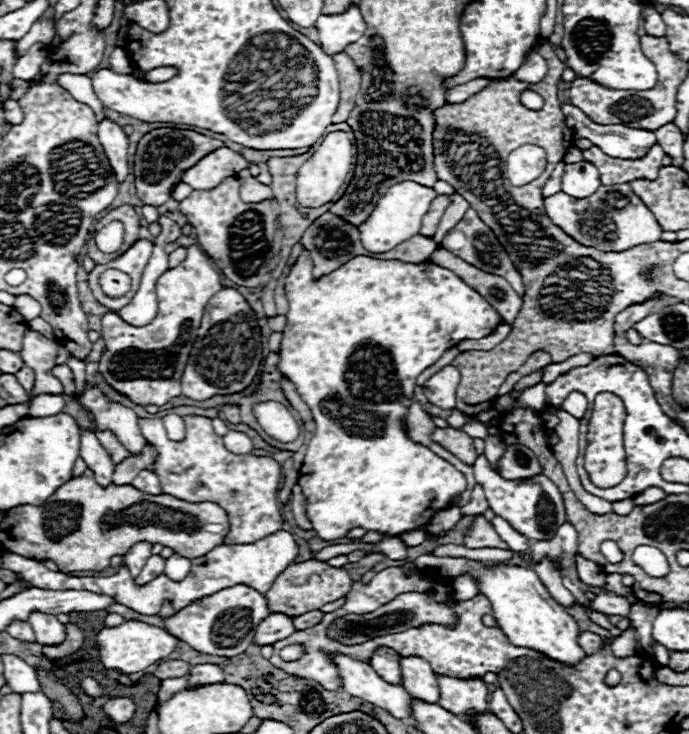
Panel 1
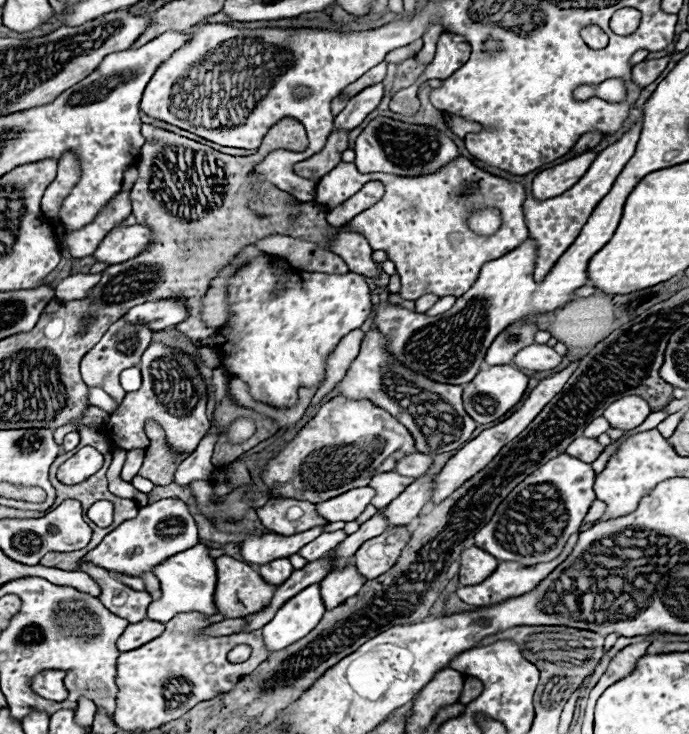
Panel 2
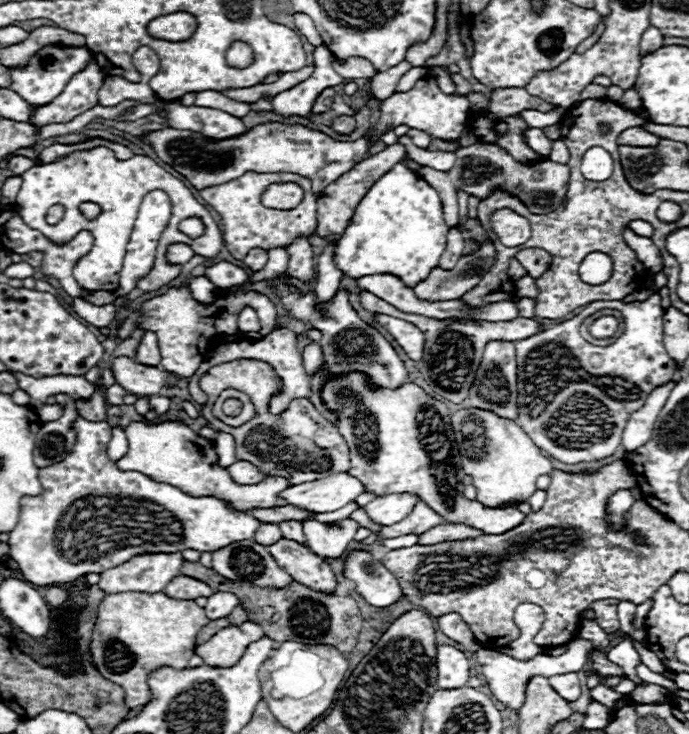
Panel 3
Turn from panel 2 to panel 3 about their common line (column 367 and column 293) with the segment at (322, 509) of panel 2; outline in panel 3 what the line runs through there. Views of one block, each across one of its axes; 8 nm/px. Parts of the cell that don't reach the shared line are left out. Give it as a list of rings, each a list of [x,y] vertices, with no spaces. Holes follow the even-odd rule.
[[[348,472],[328,476],[326,480],[290,486],[280,496],[290,504],[308,512],[334,512],[364,492],[364,486]]]

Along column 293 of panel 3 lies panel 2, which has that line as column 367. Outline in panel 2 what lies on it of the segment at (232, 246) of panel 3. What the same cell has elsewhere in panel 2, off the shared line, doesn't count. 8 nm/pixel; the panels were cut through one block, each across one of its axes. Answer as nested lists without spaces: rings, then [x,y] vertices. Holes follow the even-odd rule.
[[[464,156],[422,176],[396,176],[384,172],[360,174],[354,164],[340,162],[332,172],[320,178],[314,200],[320,208],[326,206],[326,210],[334,210],[372,180],[384,182],[386,194],[380,202],[354,216],[348,228],[362,234],[372,250],[384,250],[388,260],[396,264],[396,272],[402,280],[398,294],[406,300],[416,300],[424,294],[436,294],[440,298],[462,296],[474,284],[482,264],[504,256],[528,238],[522,212],[526,188],[474,166]],[[482,206],[500,210],[502,224],[492,236],[478,236],[468,228],[470,214]]]

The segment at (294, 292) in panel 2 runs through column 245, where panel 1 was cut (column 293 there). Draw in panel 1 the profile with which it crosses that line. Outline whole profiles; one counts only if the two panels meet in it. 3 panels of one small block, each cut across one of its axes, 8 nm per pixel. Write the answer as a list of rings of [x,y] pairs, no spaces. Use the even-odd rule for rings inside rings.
[[[302,254],[296,260],[296,264],[292,266],[292,270],[286,278],[286,298],[288,298],[290,308],[288,308],[288,314],[286,314],[288,322],[286,322],[286,328],[282,332],[284,338],[282,338],[282,346],[280,346],[280,352],[278,352],[280,354],[278,368],[288,380],[292,380],[296,384],[302,400],[310,406],[312,418],[316,422],[316,434],[308,442],[304,464],[302,464],[300,474],[298,474],[298,484],[304,490],[308,502],[310,502],[306,516],[312,522],[314,532],[322,540],[336,540],[336,538],[344,538],[346,532],[352,530],[352,528],[364,528],[366,532],[378,532],[378,534],[384,534],[384,536],[400,536],[400,534],[410,532],[410,530],[422,530],[426,524],[430,524],[430,520],[438,512],[448,510],[452,506],[452,500],[466,490],[466,478],[450,462],[442,460],[440,456],[430,452],[426,446],[412,442],[402,428],[402,418],[408,412],[408,404],[414,398],[412,394],[414,394],[416,378],[428,366],[432,366],[448,348],[456,346],[460,340],[478,340],[478,338],[492,334],[502,324],[498,312],[494,308],[490,308],[490,304],[476,290],[472,290],[466,282],[462,282],[454,272],[450,272],[446,268],[440,268],[436,264],[430,264],[430,262],[402,264],[398,260],[376,260],[376,258],[368,258],[368,256],[356,256],[356,258],[348,260],[344,266],[340,266],[338,270],[334,270],[332,274],[322,276],[320,280],[314,280],[312,278],[312,258],[308,254]]]

